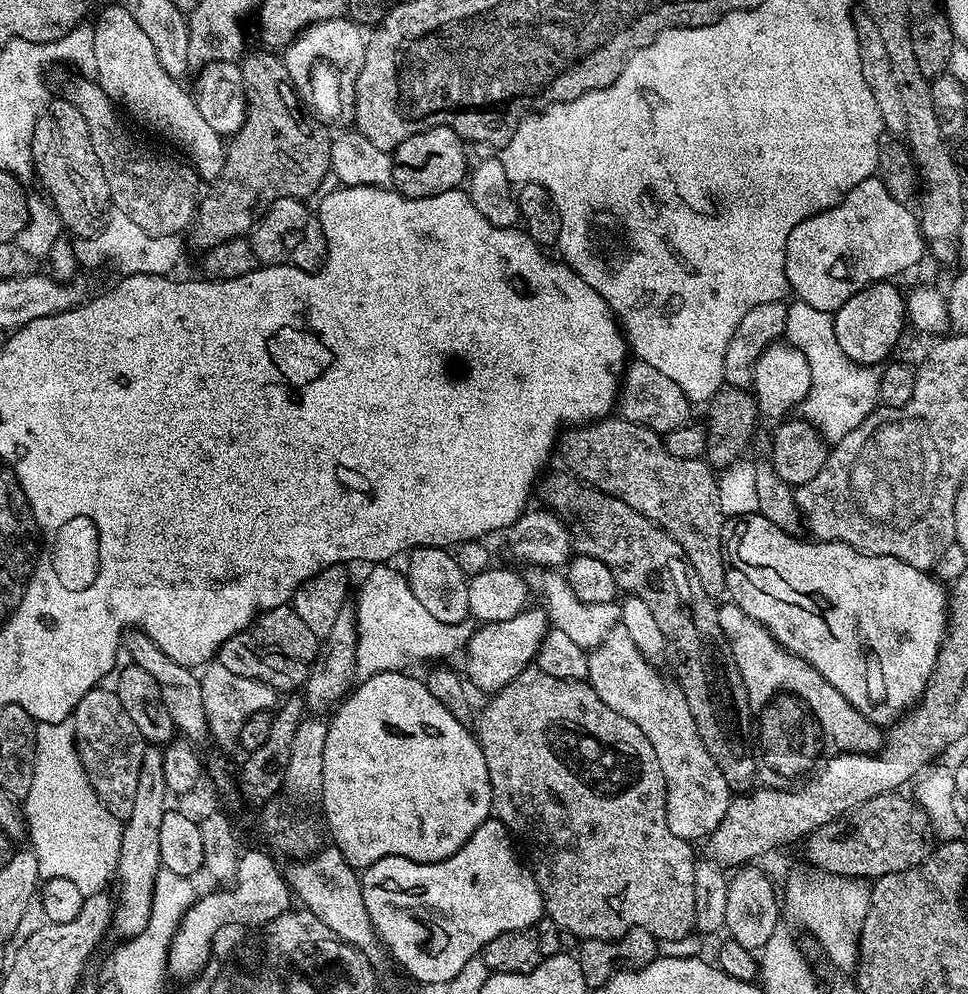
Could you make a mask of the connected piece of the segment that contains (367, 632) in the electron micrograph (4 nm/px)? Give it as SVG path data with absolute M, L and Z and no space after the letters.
M376 566L364 580L356 596L356 670L367 678L379 672L407 669L411 660L438 662L442 656L463 653L474 628L471 623L447 624L438 622L410 590L408 577L403 571L395 572L392 566Z

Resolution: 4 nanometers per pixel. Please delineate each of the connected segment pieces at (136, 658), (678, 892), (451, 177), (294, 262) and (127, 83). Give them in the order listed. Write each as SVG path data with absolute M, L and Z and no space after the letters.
M135 626L129 627L123 633L122 644L126 650L130 650L132 664L141 667L150 674L151 678L154 678L155 682L158 682L162 702L169 711L179 735L193 742L207 741L210 735L206 720L206 706L202 706L202 686L199 675L189 665L174 662L170 654L166 654L164 649L152 643L147 633Z
M535 666L522 669L517 677L489 700L492 701L481 712L479 709L474 732L486 758L486 770L492 787L492 812L495 819L505 824L518 844L520 839L519 847L528 851L527 863L544 899L547 919L553 920L561 932L580 940L616 940L635 928L650 930L650 934L654 934L660 942L684 940L688 935L693 935L696 927L694 870L698 860L697 857L692 857L693 845L678 838L678 834L673 834L666 822L666 778L662 774L662 766L658 766L658 754L654 754L650 738L646 738L646 734L642 734L642 730L630 718L626 718L621 712L610 710L610 706L606 706L606 702L598 698L591 684L554 678L554 674L546 674Z
M441 124L408 136L406 142L391 151L391 187L400 195L409 196L412 200L430 198L434 194L460 188L470 171L470 159L468 160L467 154L464 153L464 148L466 141L454 130Z
M284 196L281 200L272 201L259 213L252 225L250 241L253 254L261 265L285 264L291 268L319 269L326 255L324 231L319 215L304 204L307 203L303 199Z
M112 4L109 8L101 10L100 17L91 25L91 28L94 36L94 62L96 63L94 76L105 94L117 105L125 104L138 119L145 120L152 128L157 128L166 139L173 140L185 152L183 155L205 181L215 180L224 165L225 141L210 127L206 118L202 118L202 114L196 109L193 93L189 89L187 92L180 85L181 81L177 77L166 74L166 70L162 70L158 62L158 54L154 54L154 45L150 42L150 38L146 38L142 26L138 26L135 11L131 7L123 8L120 4Z

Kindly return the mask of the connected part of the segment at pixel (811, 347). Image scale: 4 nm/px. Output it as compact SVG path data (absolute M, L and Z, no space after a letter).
M788 304L787 343L799 348L806 362L810 362L812 385L802 405L803 419L813 424L825 441L846 438L880 404L880 372L867 364L856 364L838 346L832 325L833 313L823 312L809 304Z

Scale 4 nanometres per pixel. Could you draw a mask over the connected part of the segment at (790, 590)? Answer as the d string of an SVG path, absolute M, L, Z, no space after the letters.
M759 514L741 516L739 519L735 521L736 524L731 525L730 531L726 536L726 563L724 569L726 570L726 582L724 583L724 587L726 589L727 595L730 597L731 603L737 604L742 610L746 610L746 614L750 614L750 618L754 618L760 624L764 624L770 629L772 635L776 637L777 640L780 641L781 644L786 648L791 648L796 655L800 656L803 660L810 661L817 670L819 670L822 675L833 684L842 695L852 703L859 710L870 723L875 724L877 726L888 726L893 722L900 719L901 716L904 715L905 711L911 709L913 705L917 703L923 697L924 687L928 685L928 680L932 676L932 671L934 670L934 666L936 665L936 659L938 658L938 654L940 653L940 643L944 641L944 634L948 630L948 592L946 591L945 585L941 583L941 581L933 578L925 569L923 568L915 568L914 566L910 566L906 562L902 562L898 558L890 558L889 556L872 556L868 552L860 552L859 549L855 548L850 544L843 544L842 542L838 542L837 540L822 540L817 542L815 539L807 538L808 540L799 540L801 537L799 535L784 532L780 527L777 526L774 522L770 522L767 520L765 516Z

